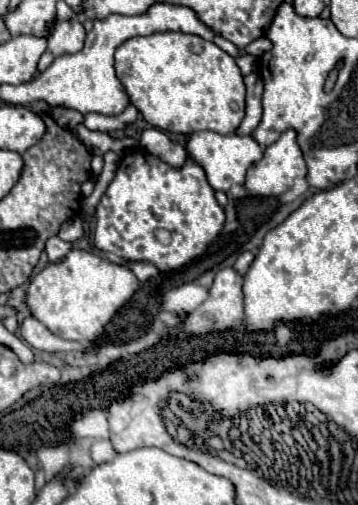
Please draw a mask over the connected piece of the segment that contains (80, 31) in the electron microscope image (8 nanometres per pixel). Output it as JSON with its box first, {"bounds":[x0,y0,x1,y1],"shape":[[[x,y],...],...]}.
{"bounds":[37,19,85,71],"shape":[[[67,19],[67,21],[59,21],[53,35],[47,39],[47,51],[41,55],[39,63],[37,63],[37,71],[45,71],[51,61],[63,53],[77,53],[79,49],[83,49],[83,41],[85,41],[85,27],[75,21],[75,19]]]}

